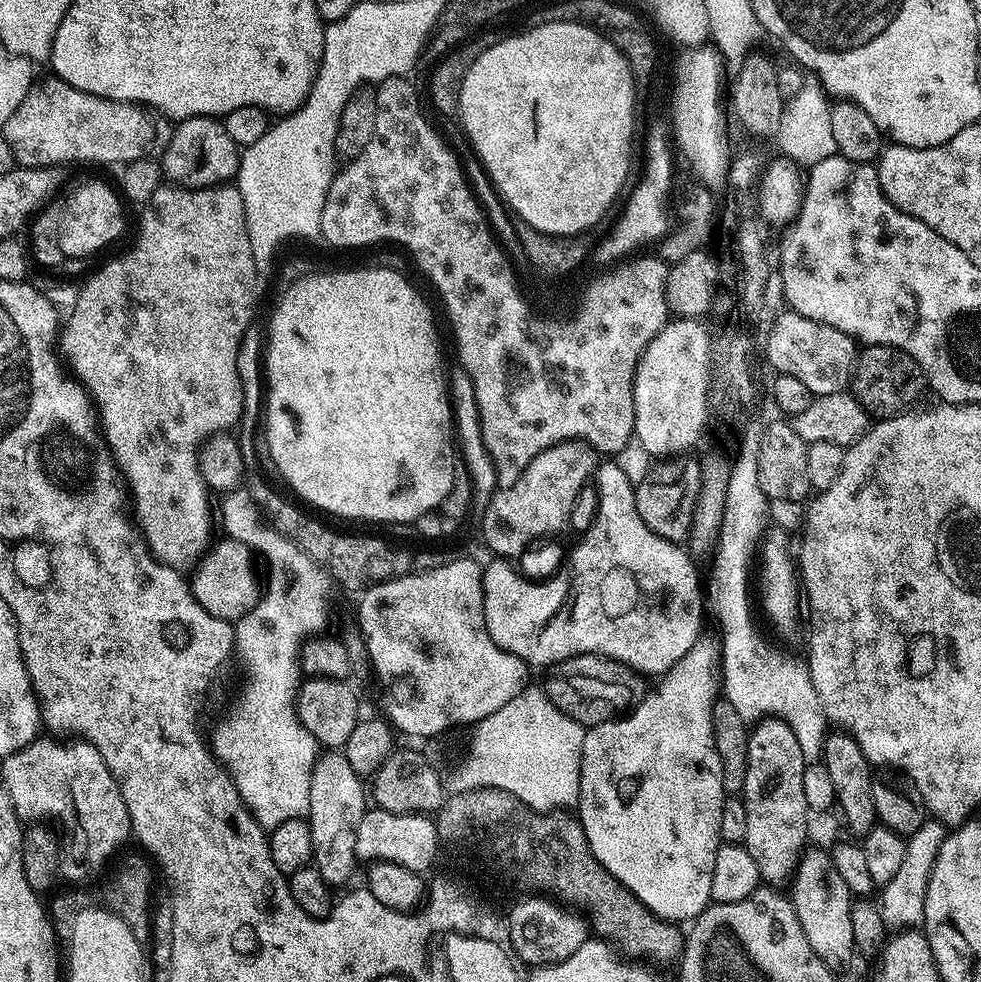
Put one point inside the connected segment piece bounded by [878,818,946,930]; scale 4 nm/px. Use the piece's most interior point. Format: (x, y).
(902, 903)

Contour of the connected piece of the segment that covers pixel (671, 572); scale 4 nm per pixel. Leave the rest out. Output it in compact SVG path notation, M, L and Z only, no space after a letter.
M601 463L597 467L594 477L594 487L597 492L597 513L593 518L592 527L585 530L579 537L580 545L576 548L576 553L569 555L566 560L566 566L560 568L558 574L552 575L543 582L530 582L528 577L521 574L515 567L504 568L505 561L500 558L492 558L489 564L483 565L484 577L484 617L488 623L488 633L490 638L496 640L496 645L510 654L520 656L524 663L529 666L535 664L548 664L555 666L567 660L569 656L605 656L611 660L617 660L620 664L625 664L637 674L663 674L669 672L673 664L680 661L680 656L686 654L690 646L698 638L698 633L704 629L704 604L706 608L706 596L703 591L696 592L696 564L695 559L690 558L687 551L682 550L681 545L674 541L660 537L647 528L646 523L640 520L638 516L638 506L634 506L634 494L636 493L634 485L626 474L622 474L619 463L612 464Z

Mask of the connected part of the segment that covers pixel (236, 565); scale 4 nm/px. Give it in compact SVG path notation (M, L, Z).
M227 538L218 540L211 545L209 551L204 553L200 563L195 565L191 573L193 574L190 576L192 593L202 610L214 614L214 618L235 622L241 620L259 603L262 584L256 581L256 568L252 565L254 559L252 549L237 540Z

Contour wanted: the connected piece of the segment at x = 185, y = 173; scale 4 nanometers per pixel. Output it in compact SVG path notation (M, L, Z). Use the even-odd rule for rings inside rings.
M195 116L181 120L172 129L170 142L162 149L162 172L173 185L185 188L215 188L224 186L240 169L241 149L226 134L223 123L210 116Z

